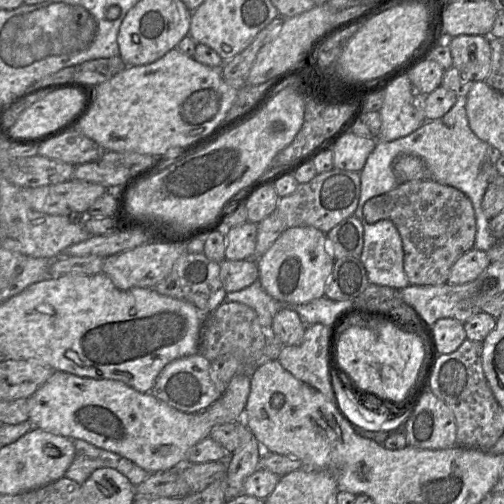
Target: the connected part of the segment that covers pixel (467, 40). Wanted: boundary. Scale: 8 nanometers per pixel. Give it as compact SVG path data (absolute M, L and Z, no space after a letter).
M459 35L446 39L448 39L453 66L471 81L484 81L491 68L489 37Z

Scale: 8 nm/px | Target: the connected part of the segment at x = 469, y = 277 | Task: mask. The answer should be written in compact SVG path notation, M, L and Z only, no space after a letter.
M472 248L460 256L450 269L448 283L465 284L475 280L490 264L487 252Z

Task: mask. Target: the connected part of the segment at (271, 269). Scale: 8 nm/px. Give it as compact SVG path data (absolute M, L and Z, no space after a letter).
M312 226L286 228L256 261L264 290L273 298L288 303L307 303L325 296L334 262L326 233Z

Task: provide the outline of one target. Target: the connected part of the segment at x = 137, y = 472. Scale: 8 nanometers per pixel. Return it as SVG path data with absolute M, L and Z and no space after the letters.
M80 439L73 440L75 456L65 473L65 477L82 484L98 468L111 467L125 475L132 485L137 486L151 473L131 460L108 450L98 448Z

